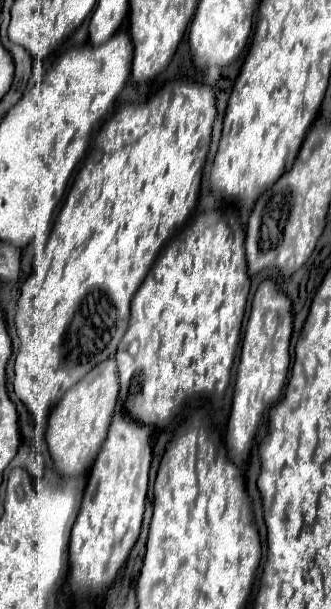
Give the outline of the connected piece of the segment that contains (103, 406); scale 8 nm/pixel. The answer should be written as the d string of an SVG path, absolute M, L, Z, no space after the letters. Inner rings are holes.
M109 358L107 362L103 362L103 366L95 366L91 374L87 374L83 380L71 386L71 390L67 390L67 394L61 398L59 406L55 406L55 410L49 416L47 444L55 470L61 476L77 476L85 468L93 466L97 452L101 450L107 438L107 430L117 404L117 394L119 394L117 368L115 360Z

